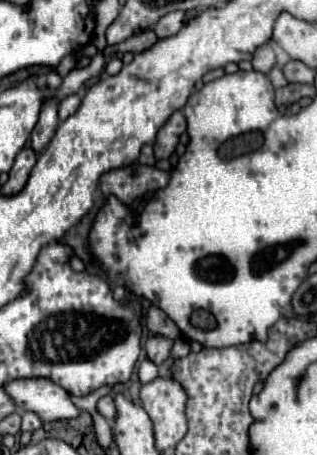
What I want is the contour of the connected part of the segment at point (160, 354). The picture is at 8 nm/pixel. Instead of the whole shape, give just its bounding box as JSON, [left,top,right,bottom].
[145,335,173,363]

